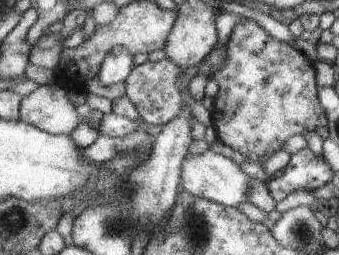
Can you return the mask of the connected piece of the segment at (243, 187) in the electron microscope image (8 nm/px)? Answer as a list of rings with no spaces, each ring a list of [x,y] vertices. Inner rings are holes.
[[[208,150],[202,154],[188,155],[183,164],[181,188],[191,192],[194,196],[239,208],[244,202],[249,202],[248,192],[250,192],[250,182],[253,179],[244,172],[244,168],[240,165],[232,158],[218,154],[218,151]]]

